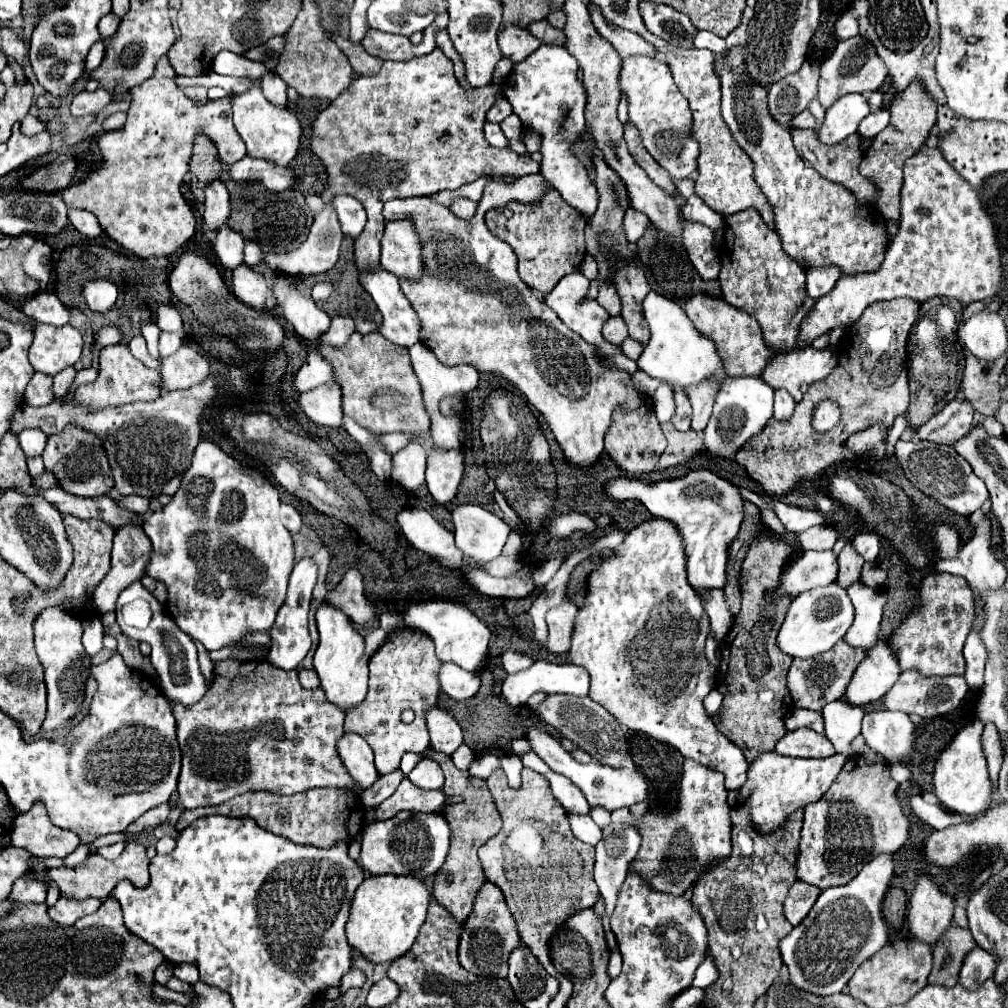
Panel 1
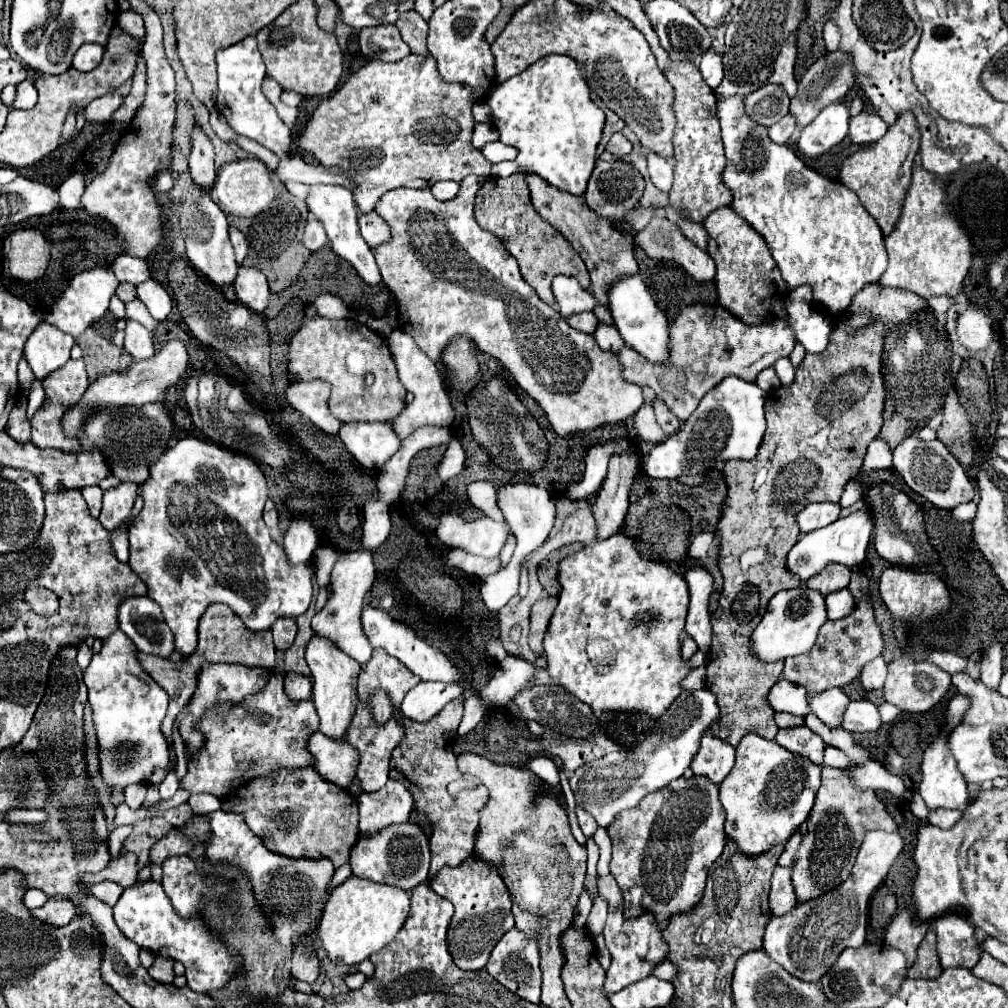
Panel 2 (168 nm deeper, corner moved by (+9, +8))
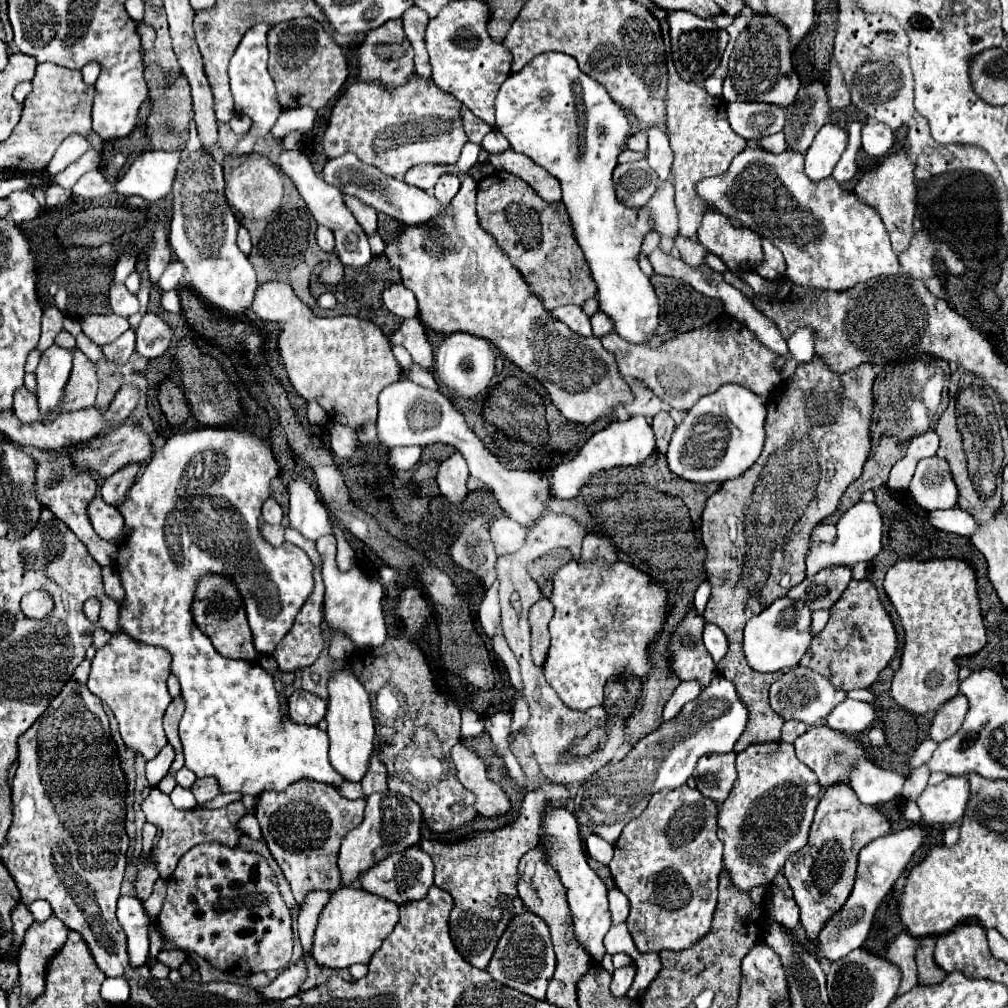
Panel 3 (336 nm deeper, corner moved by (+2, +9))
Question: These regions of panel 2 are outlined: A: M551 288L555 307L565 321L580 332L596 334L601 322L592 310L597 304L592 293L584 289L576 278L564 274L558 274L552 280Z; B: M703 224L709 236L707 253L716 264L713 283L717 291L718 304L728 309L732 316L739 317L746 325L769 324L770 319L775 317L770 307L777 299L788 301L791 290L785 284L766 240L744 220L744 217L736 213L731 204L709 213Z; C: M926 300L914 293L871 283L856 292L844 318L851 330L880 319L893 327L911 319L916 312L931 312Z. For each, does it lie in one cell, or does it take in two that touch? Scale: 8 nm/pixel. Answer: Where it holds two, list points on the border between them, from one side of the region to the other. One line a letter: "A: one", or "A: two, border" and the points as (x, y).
A: two, border (592, 311), (573, 313), (565, 318)
B: one
C: one

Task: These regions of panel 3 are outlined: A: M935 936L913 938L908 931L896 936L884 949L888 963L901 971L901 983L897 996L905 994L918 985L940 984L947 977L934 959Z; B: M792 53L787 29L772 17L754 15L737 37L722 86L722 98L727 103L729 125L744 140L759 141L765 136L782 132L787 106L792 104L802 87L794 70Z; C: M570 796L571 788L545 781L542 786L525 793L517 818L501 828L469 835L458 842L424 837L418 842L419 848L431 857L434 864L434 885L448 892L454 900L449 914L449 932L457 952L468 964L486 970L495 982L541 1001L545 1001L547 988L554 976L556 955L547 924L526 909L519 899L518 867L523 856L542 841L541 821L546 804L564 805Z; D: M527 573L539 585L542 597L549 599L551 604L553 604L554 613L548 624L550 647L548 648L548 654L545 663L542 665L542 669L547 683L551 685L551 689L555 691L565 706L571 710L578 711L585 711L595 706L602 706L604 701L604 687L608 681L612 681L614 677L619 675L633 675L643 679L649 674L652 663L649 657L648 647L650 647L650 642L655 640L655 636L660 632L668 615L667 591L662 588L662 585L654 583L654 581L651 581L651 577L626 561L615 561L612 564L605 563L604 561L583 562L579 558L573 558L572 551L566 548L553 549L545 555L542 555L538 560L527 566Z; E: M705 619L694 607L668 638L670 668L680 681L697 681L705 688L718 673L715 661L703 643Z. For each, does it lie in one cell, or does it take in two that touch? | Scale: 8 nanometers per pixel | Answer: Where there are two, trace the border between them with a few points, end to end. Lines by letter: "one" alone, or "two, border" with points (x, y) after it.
A: two, border (918, 939), (914, 954), (918, 984)
B: two, border (727, 103), (729, 101), (756, 101), (773, 103), (785, 109)
C: two, border (526, 910), (515, 915), (508, 922), (498, 937), (486, 969)
D: two, border (573, 558), (567, 561), (553, 575), (551, 592), (548, 598)
E: one

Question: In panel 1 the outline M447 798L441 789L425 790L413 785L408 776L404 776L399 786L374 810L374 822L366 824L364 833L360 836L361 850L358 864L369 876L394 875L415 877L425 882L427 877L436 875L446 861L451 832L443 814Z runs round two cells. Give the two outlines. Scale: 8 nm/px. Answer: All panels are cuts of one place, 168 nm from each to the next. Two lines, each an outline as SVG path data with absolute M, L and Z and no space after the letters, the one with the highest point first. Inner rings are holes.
M404 776L395 792L374 810L374 821L386 821L399 812L443 813L446 800L441 789L421 789Z
M399 812L386 821L374 821L366 824L364 833L360 836L361 850L358 864L369 876L394 875L415 877L425 882L427 877L436 875L446 861L450 848L451 832L443 813L423 813Z

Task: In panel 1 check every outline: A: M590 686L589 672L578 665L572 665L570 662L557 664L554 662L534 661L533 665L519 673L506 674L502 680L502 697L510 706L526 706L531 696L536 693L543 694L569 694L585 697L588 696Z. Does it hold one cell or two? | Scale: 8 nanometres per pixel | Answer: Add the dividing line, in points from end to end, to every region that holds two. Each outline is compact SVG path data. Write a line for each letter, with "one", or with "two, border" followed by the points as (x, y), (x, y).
A: one

